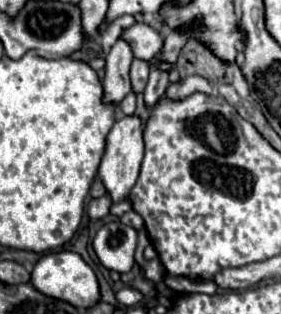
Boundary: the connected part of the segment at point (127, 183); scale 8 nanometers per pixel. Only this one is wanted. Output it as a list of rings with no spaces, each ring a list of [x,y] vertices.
[[[121,114],[115,120],[115,124],[107,136],[105,156],[101,158],[101,166],[99,166],[99,178],[103,180],[105,188],[109,190],[113,202],[121,202],[127,198],[129,190],[137,182],[141,160],[143,160],[143,122],[137,114],[133,114],[133,116]]]

